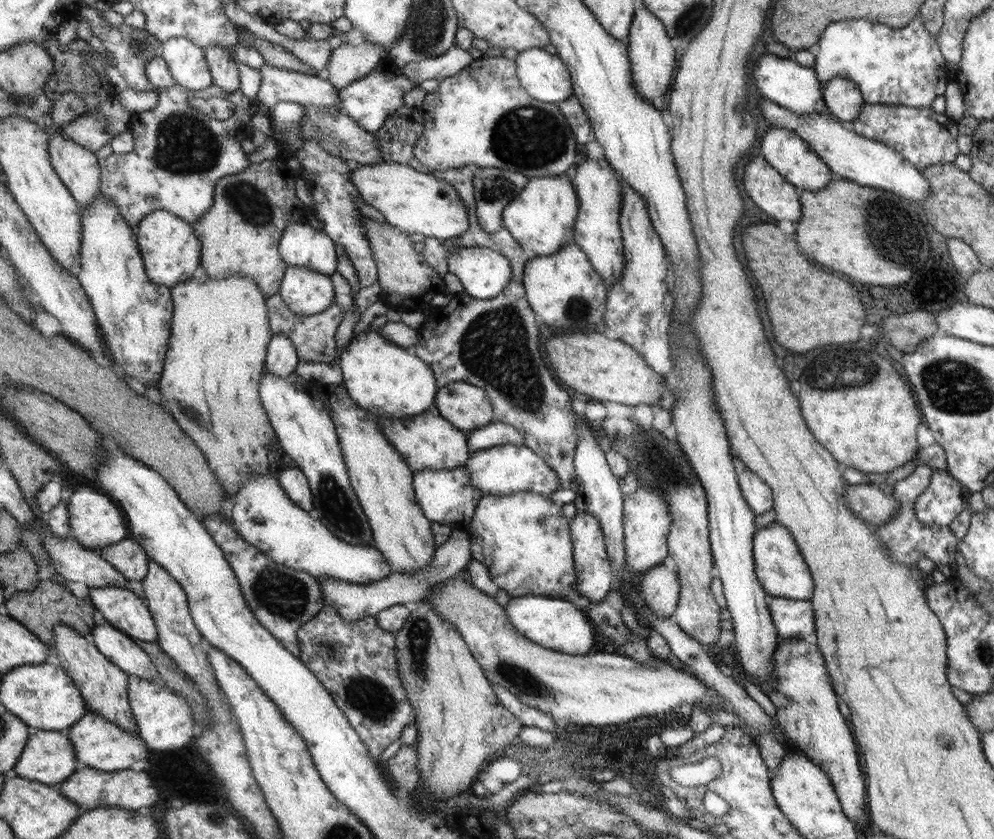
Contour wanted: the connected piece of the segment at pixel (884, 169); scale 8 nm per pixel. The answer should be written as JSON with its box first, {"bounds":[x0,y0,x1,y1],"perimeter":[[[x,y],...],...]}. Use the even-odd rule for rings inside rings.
{"bounds":[757,97,930,204],"perimeter":[[[762,97],[762,100],[758,102],[757,110],[770,126],[788,128],[796,132],[833,169],[837,178],[851,180],[856,184],[874,186],[874,188],[886,188],[918,204],[928,198],[930,185],[921,169],[910,164],[901,153],[896,152],[889,145],[854,132],[848,125],[834,119],[828,113],[801,115],[766,97]]]}

